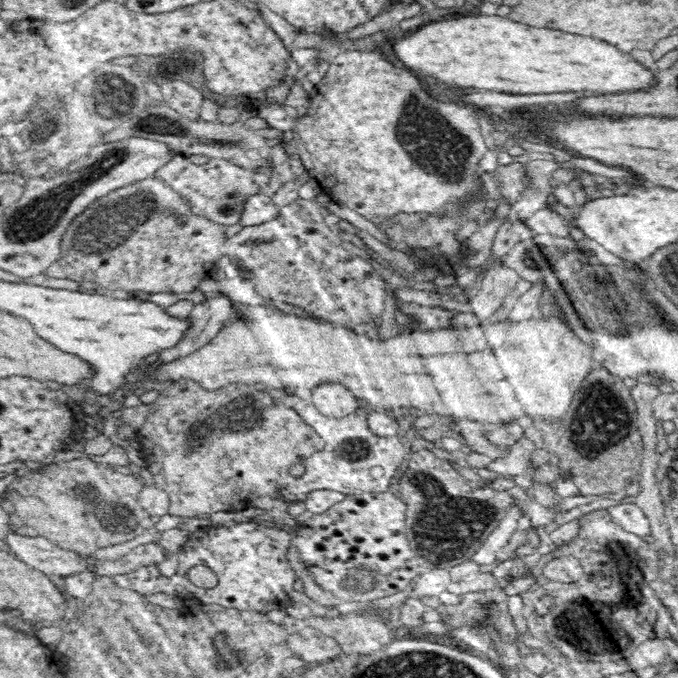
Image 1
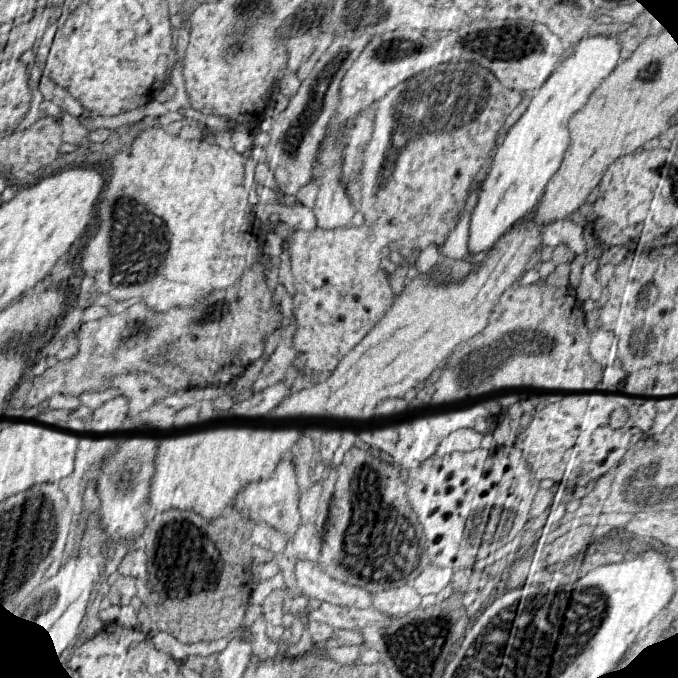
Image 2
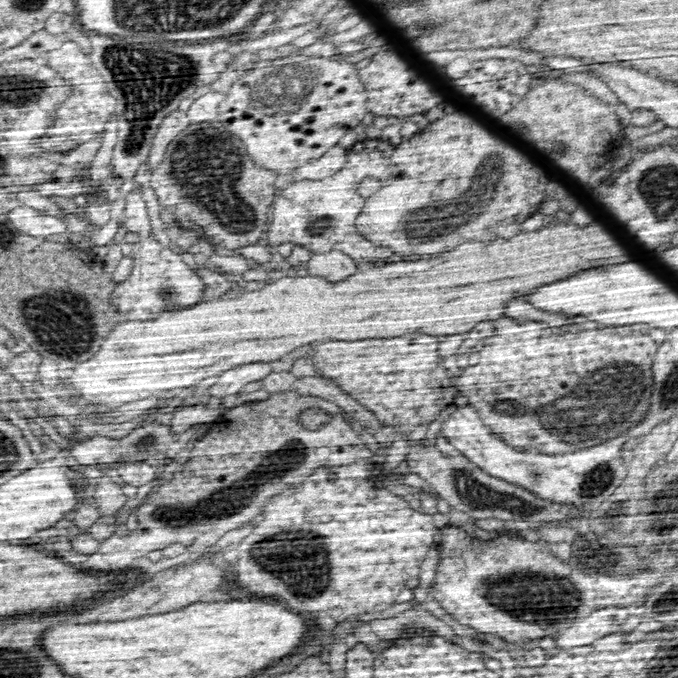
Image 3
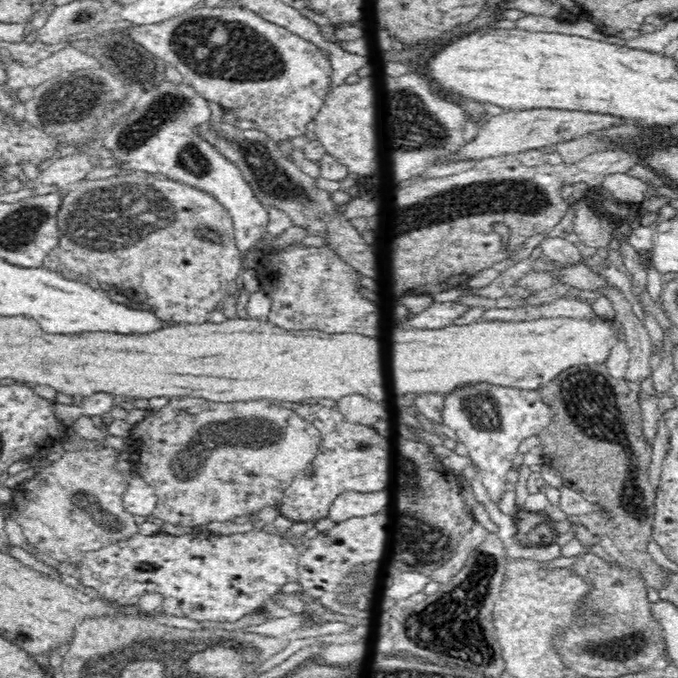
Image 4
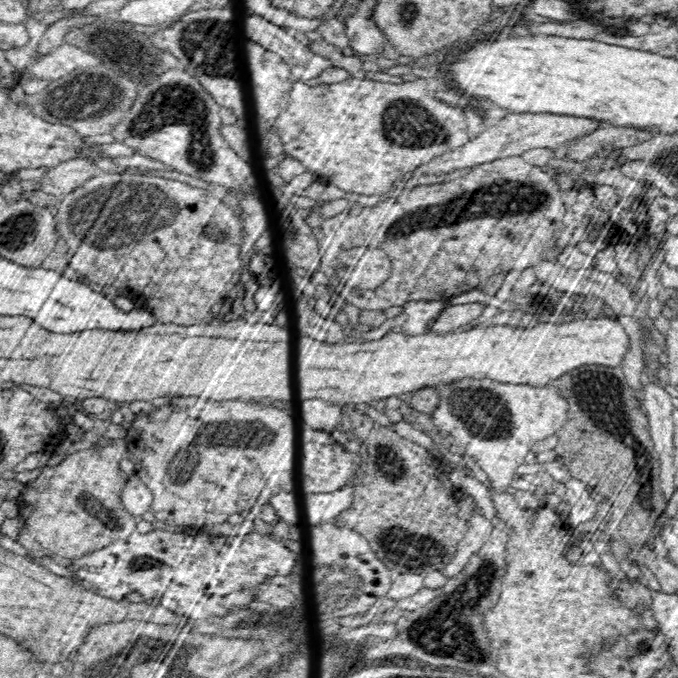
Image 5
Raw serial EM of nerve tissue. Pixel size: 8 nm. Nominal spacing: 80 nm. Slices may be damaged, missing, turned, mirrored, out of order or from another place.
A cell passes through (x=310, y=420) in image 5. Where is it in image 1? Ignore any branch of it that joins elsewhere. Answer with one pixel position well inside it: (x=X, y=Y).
(x=333, y=401)

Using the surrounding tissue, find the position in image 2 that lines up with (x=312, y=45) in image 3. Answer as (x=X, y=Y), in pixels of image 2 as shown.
(x=537, y=526)

